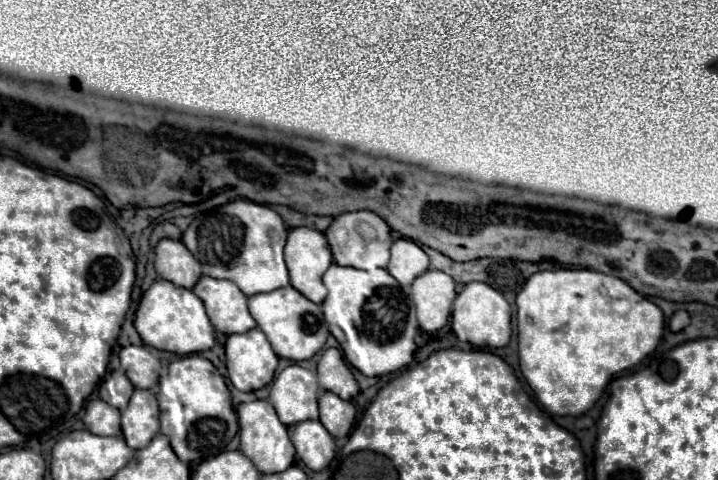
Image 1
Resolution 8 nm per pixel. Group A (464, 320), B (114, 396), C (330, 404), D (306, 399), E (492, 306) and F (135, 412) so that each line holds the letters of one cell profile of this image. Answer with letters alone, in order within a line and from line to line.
A E
B
C
D
F

